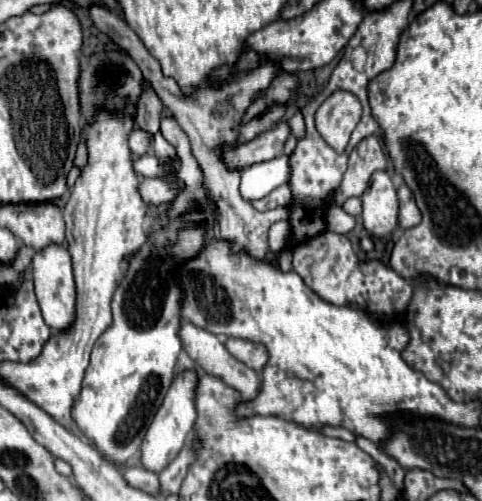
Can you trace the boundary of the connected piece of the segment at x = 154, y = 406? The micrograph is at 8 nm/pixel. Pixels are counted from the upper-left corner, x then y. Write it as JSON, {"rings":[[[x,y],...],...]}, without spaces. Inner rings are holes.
{"rings":[[[163,117],[161,133],[169,143],[175,146],[181,159],[181,169],[177,169],[167,179],[181,181],[183,193],[173,201],[173,209],[161,215],[155,227],[153,239],[147,239],[145,245],[137,251],[137,255],[129,259],[129,271],[113,295],[113,325],[97,339],[93,347],[91,363],[85,371],[81,393],[75,399],[73,411],[71,411],[73,421],[77,429],[81,431],[81,435],[93,443],[93,447],[101,453],[103,459],[113,461],[115,465],[127,463],[127,459],[139,451],[145,431],[153,415],[161,407],[163,397],[173,381],[177,355],[181,353],[181,339],[177,335],[179,325],[181,325],[181,289],[177,287],[177,279],[167,277],[167,271],[171,271],[173,265],[183,263],[185,259],[191,259],[193,255],[197,255],[197,251],[201,251],[201,243],[205,243],[205,239],[213,235],[215,211],[217,211],[213,199],[209,199],[209,195],[203,191],[201,169],[197,167],[197,161],[191,155],[189,139],[179,127],[179,123],[173,117]]]}

